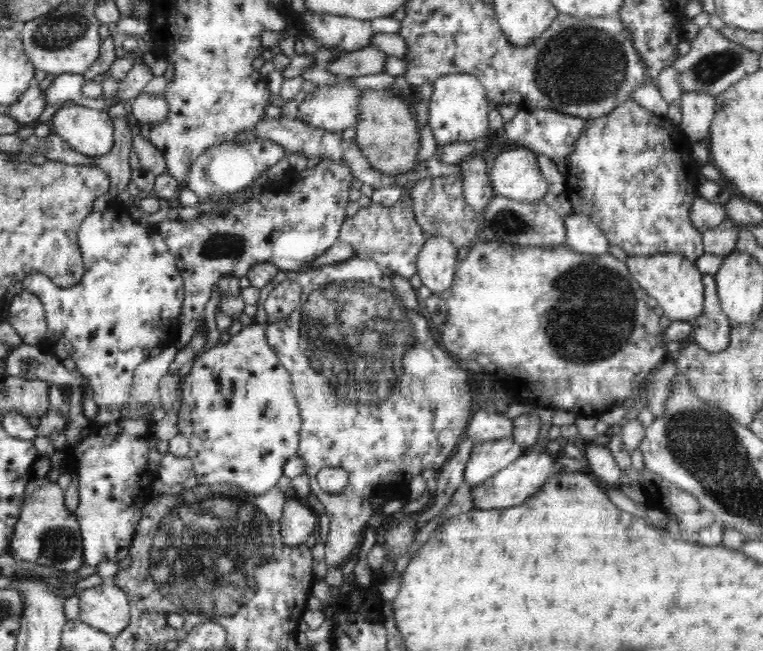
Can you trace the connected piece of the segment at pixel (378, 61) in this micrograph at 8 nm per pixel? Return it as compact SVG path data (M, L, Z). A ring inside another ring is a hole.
M368 45L363 49L355 50L335 58L325 68L340 78L368 76L369 74L384 73L384 63L387 54Z

